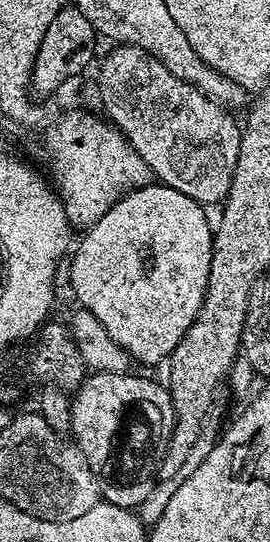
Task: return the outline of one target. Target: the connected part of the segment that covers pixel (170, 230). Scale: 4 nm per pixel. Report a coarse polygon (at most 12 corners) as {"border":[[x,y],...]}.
{"border":[[123,194],[71,289],[132,362],[168,360],[211,266],[208,210]]}

